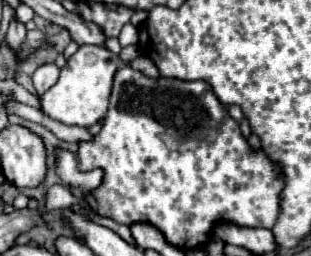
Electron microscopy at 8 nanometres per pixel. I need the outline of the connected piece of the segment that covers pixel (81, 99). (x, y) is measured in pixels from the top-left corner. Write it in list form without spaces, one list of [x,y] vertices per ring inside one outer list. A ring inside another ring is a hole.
[[[80,46],[80,50],[60,70],[60,80],[40,96],[42,110],[52,118],[68,126],[84,126],[100,122],[106,116],[108,100],[112,92],[114,72],[122,66],[120,58],[104,46]]]

